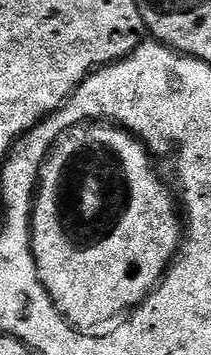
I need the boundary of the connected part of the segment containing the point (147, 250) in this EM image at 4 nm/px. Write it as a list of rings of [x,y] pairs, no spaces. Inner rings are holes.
[[[101,123],[95,134],[92,130],[88,124],[75,126],[42,164],[36,199],[32,201],[32,251],[42,284],[61,316],[86,336],[106,336],[114,318],[135,310],[172,265],[182,241],[182,218],[173,191],[171,194],[160,183],[143,142],[111,123]],[[93,138],[113,148],[114,156],[118,156],[112,162],[114,166],[120,162],[114,174],[106,174],[110,200],[98,202],[94,198],[84,206],[76,202],[62,212],[55,206],[60,170],[75,147]]]

